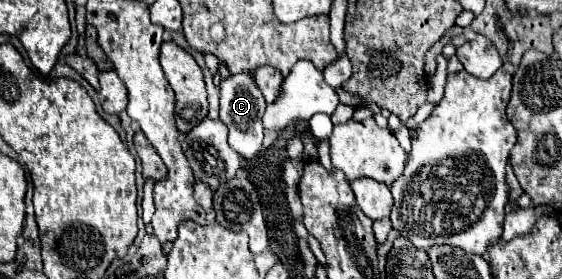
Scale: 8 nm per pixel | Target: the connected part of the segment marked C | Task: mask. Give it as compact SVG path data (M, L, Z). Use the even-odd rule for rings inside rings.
M244 70L240 74L232 74L228 78L222 78L220 82L220 120L228 126L230 136L228 144L244 158L254 158L262 146L262 116L266 112L266 98L260 92L260 88L254 82L254 76L250 70Z

